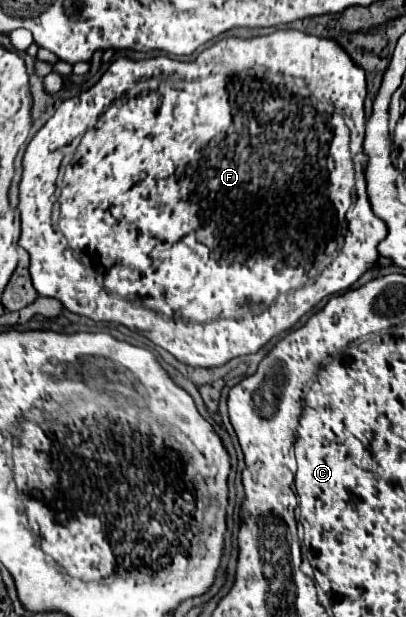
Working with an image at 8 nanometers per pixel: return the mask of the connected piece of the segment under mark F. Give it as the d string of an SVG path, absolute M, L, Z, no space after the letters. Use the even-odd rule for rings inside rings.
M285 29L285 31L275 31L275 33L271 33L271 35L265 35L265 37L261 37L261 36L256 36L256 37L253 37L253 38L247 38L247 39L244 39L244 38L239 38L239 37L235 37L235 36L233 36L233 37L230 37L230 38L229 38L229 37L228 37L228 38L224 38L224 39L222 39L222 40L220 40L220 41L218 41L218 42L216 42L216 43L215 43L215 44L214 44L214 45L212 45L212 46L211 46L211 47L209 47L209 48L207 48L207 49L205 49L205 50L204 50L204 51L202 51L202 52L201 52L201 53L200 53L200 54L199 54L199 55L198 55L198 56L197 56L197 58L196 58L196 59L195 59L195 60L193 60L193 62L180 62L180 61L178 61L178 60L171 60L171 59L170 59L170 58L168 58L168 57L167 57L167 56L158 56L158 57L154 57L154 58L148 58L148 59L143 59L143 60L139 60L139 61L131 61L131 59L125 59L125 57L119 57L119 59L117 59L117 61L115 61L115 63L113 63L113 65L111 65L111 67L109 67L109 69L107 69L107 71L105 71L105 73L103 73L103 77L101 77L101 79L99 79L99 81L97 81L97 83L95 83L95 85L93 85L93 87L91 87L91 89L87 89L87 91L83 91L83 93L79 93L79 95L75 95L75 97L71 97L71 99L67 99L67 101L63 101L63 103L61 103L61 105L59 105L59 109L57 109L57 111L55 111L55 115L53 115L53 117L51 117L51 119L49 119L49 121L47 121L47 123L45 123L45 125L43 125L43 127L41 127L41 129L39 129L39 133L37 133L37 135L35 135L35 137L33 137L33 139L31 139L31 143L29 143L29 145L27 145L27 151L25 151L25 157L23 157L23 179L21 179L21 185L19 185L19 213L21 213L21 239L19 239L19 245L21 245L21 247L23 247L23 249L27 249L27 251L29 251L29 255L31 255L31 267L29 267L29 271L31 271L31 279L33 279L33 287L35 287L35 289L37 289L37 293L39 293L39 295L45 295L45 297L55 297L55 299L59 299L59 301L61 301L61 303L63 303L63 307L65 307L65 309L67 309L67 311L71 311L71 313L77 313L77 315L85 315L85 317L89 317L89 319L93 319L93 321L119 321L119 323L123 323L123 325L127 325L127 327L129 327L129 329L135 329L135 331L141 331L141 333L143 333L143 335L145 335L145 337L149 337L149 339L151 339L151 341L153 341L153 343L155 343L155 345L159 345L159 347L163 347L163 349L167 349L167 351L169 351L169 353L173 353L173 355L175 355L175 357L177 357L177 359L179 359L179 361L181 361L181 363L187 363L187 365L191 365L191 367L219 367L219 365L223 365L223 363L227 363L227 361L229 361L229 359L233 359L233 357L239 357L239 355L249 355L249 353L257 353L257 351L259 351L259 349L261 349L261 347L263 347L263 345L265 345L265 343L267 343L267 341L269 341L269 339L271 339L271 337L275 337L275 335L279 335L279 333L281 333L281 331L285 331L285 329L291 329L291 327L293 327L293 325L295 325L295 323L297 323L297 321L299 321L299 317L303 317L303 315L305 315L305 313L307 313L307 311L311 311L311 309L313 309L313 307L315 307L315 305L317 305L317 303L319 303L319 301L321 301L321 299L323 299L323 297L327 297L327 295L333 295L333 293L339 293L339 291L345 291L345 289L349 289L349 285L353 285L353 283L355 283L355 281L357 281L357 279L359 279L359 277L361 277L361 275L363 275L363 273L365 273L365 271L367 271L367 269L369 269L369 267L371 267L371 263L373 263L373 261L375 261L375 259L377 259L377 257L379 257L379 253L377 253L377 245L379 245L379 241L381 241L381 239L383 239L383 237L385 237L385 235L387 235L387 227L385 227L385 223L383 223L383 221L381 221L381 219L379 219L379 217L375 217L375 215L373 215L373 211L372 211L372 209L371 209L371 206L370 206L370 204L369 204L369 200L368 200L368 195L367 195L367 185L366 185L366 179L365 179L365 175L364 175L364 174L365 174L365 172L364 172L364 169L365 169L365 166L366 166L366 161L367 161L367 156L365 156L365 154L364 154L364 153L363 153L363 151L362 151L362 146L363 146L363 141L364 141L364 137L365 137L365 123L366 123L366 117L365 117L365 112L364 112L364 102L365 102L365 99L366 99L366 96L367 96L367 83L366 83L366 76L365 76L365 73L363 73L363 69L361 69L361 67L357 67L357 65L355 65L355 63L353 63L353 61L351 61L351 57L349 57L349 55L347 55L347 53L345 53L345 51L343 51L343 47L339 47L339 45L337 45L337 41L331 41L331 39L319 39L319 37L313 37L313 35L307 35L307 33L301 33L301 31L295 31L295 29L289 29L289 35L287 35L287 29ZM233 77L237 77L237 78L239 78L239 79L243 79L243 80L244 80L244 82L245 82L245 83L243 83L243 84L242 84L242 85L237 85L237 84L236 84L236 83L235 83L235 84L232 84L232 85L229 85L229 83L231 83L231 81L235 81L235 79L233 79ZM296 77L299 77L299 79L303 79L303 81L305 81L305 83L307 83L307 87L309 87L309 91L310 91L310 97L307 97L307 95L305 95L305 93L299 93L299 89L295 89L295 81L297 81L297 79L296 79ZM269 84L271 84L271 85L272 85L272 86L274 86L274 87L279 87L279 86L281 86L281 84L284 84L284 87L285 87L285 86L287 86L287 87L288 87L288 88L289 88L289 86L290 86L290 88L292 88L292 89L291 89L291 92L292 92L292 91L293 91L293 93L289 93L289 97L287 97L287 95L285 95L285 97L281 97L281 95L279 95L279 91L280 91L280 90L278 90L278 91L275 91L275 95L273 95L273 87L271 87L271 85L269 85ZM320 102L327 102L327 103L333 103L333 107L335 107L335 111L339 111L339 113L341 113L341 115L343 115L343 117L348 117L348 118L351 118L351 120L352 120L352 121L353 121L353 123L354 123L354 128L353 128L353 129L352 129L352 130L350 130L350 131L351 131L351 137L349 137L349 129L347 129L347 125L345 125L345 119L343 119L343 117L341 117L341 115L335 115L335 113L333 113L333 107L331 107L331 105L327 105L327 103L320 103ZM257 119L259 119L259 159L257 159ZM271 123L275 123L275 131L269 131L269 125L271 125ZM221 141L227 141L227 145L223 145L223 149L219 149L219 143L221 143ZM67 149L69 149L69 151L71 151L71 149L75 149L75 155L73 155L73 159L71 159L71 165L67 165L67 169L65 169L65 177L63 177L63 185L61 185L61 193L59 193L59 201L61 201L61 215L59 215L59 223L57 223L57 227L47 227L47 221L51 221L51 209L53 209L53 205L55 205L55 189L57 189L57 173L59 173L59 167L61 167L61 163L63 163L63 159L65 159L65 155L67 155ZM353 185L355 185L355 186L356 186L356 187L355 187L355 188L363 188L363 199L360 199L360 198L357 198L357 197L355 197L355 195L353 195ZM341 237L343 237L343 247L341 247L341 249L339 249L339 251L337 251L337 255L335 255L335 257L333 257L333 259L331 259L331 263L329 263L329 265L325 265L325 259L327 259L327 253L325 253L325 249L327 249L327 245L331 245L331 243L335 243L335 241L341 241ZM85 253L87 253L87 255L89 255L89 257L95 257L95 261L97 261L97 265L99 265L99 267L101 267L101 269L99 269L99 271L101 271L101 277L103 277L103 283L101 283L101 277L99 277L99 275L97 275L97 273L93 273L93 269L91 269L91 265L87 265L87 261L85 261ZM211 321L213 321L213 331L207 331L207 329L203 329L203 327L201 327L201 325L205 325L205 327L207 327L207 325L211 325Z

